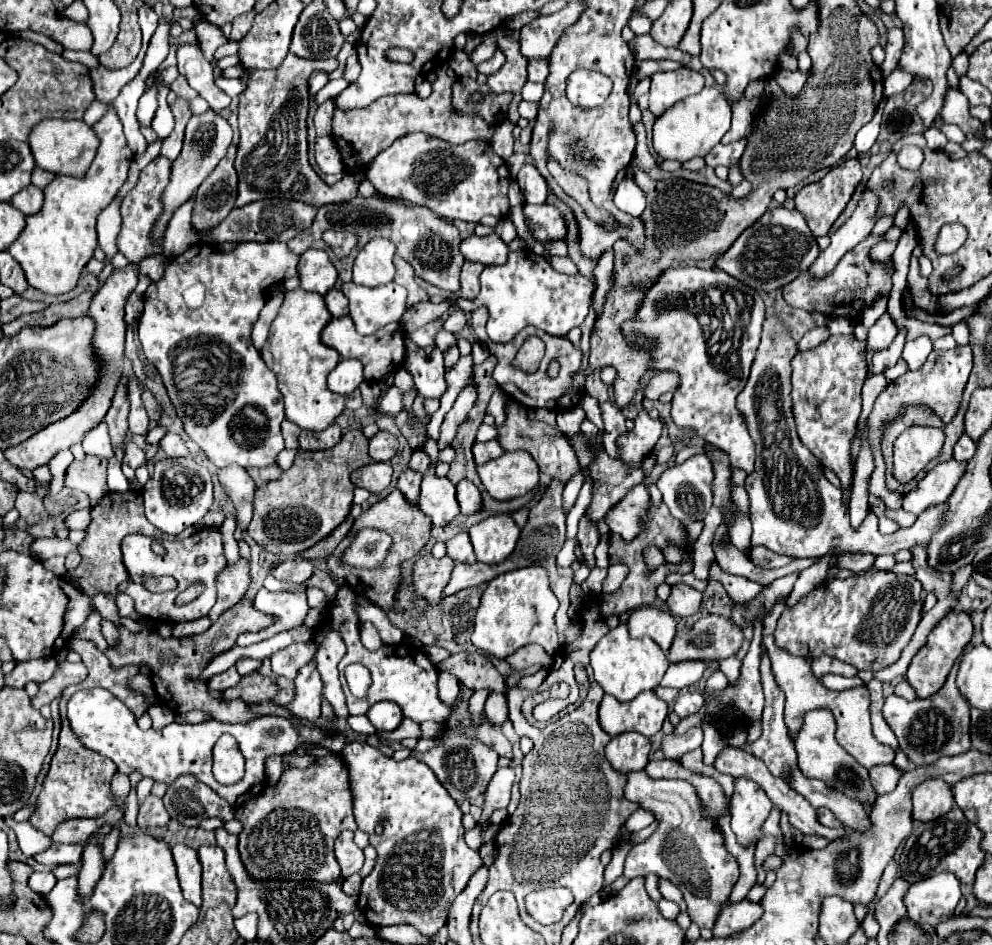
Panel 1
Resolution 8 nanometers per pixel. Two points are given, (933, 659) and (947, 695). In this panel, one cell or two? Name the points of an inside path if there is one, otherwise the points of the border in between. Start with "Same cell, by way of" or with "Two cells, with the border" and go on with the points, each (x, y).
Two cells, with the border (917, 697), (926, 699), (936, 694), (946, 683), (950, 672)

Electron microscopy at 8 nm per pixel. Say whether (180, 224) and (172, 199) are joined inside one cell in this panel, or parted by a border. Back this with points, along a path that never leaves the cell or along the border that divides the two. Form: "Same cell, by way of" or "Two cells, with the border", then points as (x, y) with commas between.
Two cells, with the border (163, 239), (165, 229), (167, 228), (168, 222), (172, 219), (174, 212), (184, 202), (187, 202), (191, 197), (194, 196)

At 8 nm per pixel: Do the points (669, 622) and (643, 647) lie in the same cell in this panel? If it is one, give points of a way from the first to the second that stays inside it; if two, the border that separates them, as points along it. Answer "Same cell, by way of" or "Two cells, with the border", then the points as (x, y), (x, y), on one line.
Two cells, with the border (625, 624), (632, 638), (650, 637), (667, 653)

